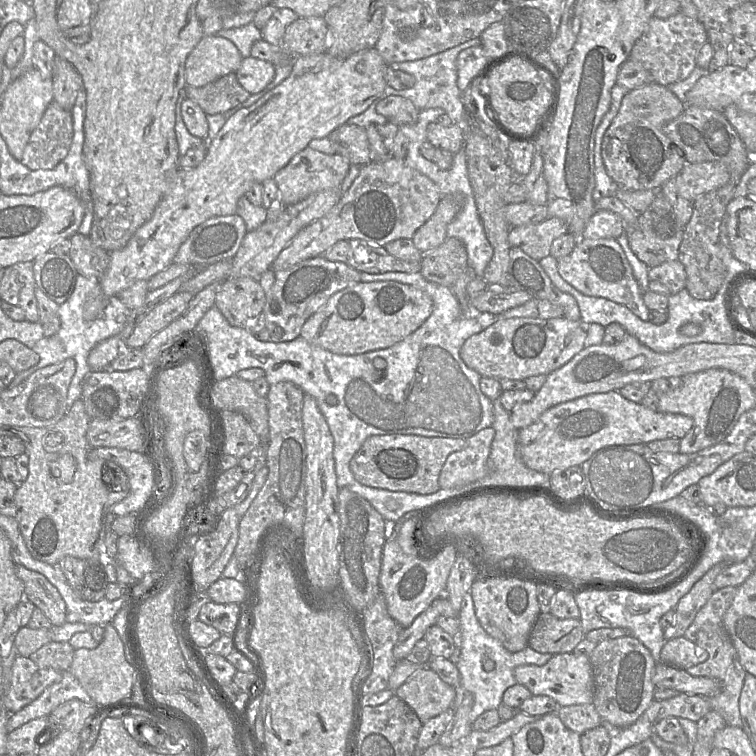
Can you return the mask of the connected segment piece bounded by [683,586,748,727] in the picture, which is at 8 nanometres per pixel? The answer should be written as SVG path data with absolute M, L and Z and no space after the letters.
M727 586L715 591L697 613L693 623L683 636L708 653L708 659L705 662L685 670L693 676L703 676L719 681L720 691L709 698L711 708L725 719L728 726L742 727L740 696L748 672L740 663L737 650L724 625L724 616L733 603L736 593L737 587L734 586Z

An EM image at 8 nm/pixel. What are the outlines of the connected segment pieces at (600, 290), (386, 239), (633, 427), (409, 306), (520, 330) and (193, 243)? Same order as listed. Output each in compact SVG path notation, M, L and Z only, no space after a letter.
M580 237L570 254L557 260L557 266L560 276L580 293L622 304L641 320L649 321L651 311L643 301L632 267L616 239Z
M394 156L381 161L370 161L363 165L350 188L342 193L338 203L323 217L302 229L272 263L271 269L285 270L304 260L323 255L341 240L363 240L375 246L384 247L398 239L412 239L415 232L433 215L442 194L437 185L419 171L406 164L404 159Z
M613 390L589 394L548 409L537 422L520 429L518 453L528 468L551 475L558 470L581 466L596 451L605 447L682 439L692 426L690 416L651 410Z
M397 281L359 282L334 295L303 324L300 336L334 354L357 355L389 348L417 330L432 314L433 301L420 289Z
M565 317L552 319L509 318L489 321L480 333L468 338L460 350L467 367L481 377L525 380L531 376L548 375L570 361L585 348L586 326Z
M237 214L211 217L190 232L172 263L206 267L232 259L247 232L245 221Z

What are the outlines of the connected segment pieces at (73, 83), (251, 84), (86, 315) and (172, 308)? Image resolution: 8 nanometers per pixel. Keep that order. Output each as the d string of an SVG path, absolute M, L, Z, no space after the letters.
M55 55L53 62L53 101L65 110L72 111L77 94L83 89L83 81L74 66L61 56Z
M252 56L243 58L235 72L240 85L250 94L262 91L275 76L275 65Z
M78 274L72 294L60 304L58 309L60 329L55 335L43 337L33 345L32 350L39 355L39 362L27 370L16 373L15 378L7 387L17 386L38 369L73 358L76 362L76 370L68 388L68 411L73 403L81 398L83 380L91 371L88 365L90 351L98 342L120 333L129 316L130 310L117 296L107 296L103 293L98 278Z
M178 291L154 307L134 328L125 341L125 348L142 348L159 331L180 317L188 308L195 294Z

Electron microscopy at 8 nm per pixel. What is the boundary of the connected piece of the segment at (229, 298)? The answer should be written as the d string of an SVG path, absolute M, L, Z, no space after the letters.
M251 277L226 279L215 297L215 306L231 326L245 328L249 319L264 308L266 294L259 280Z

